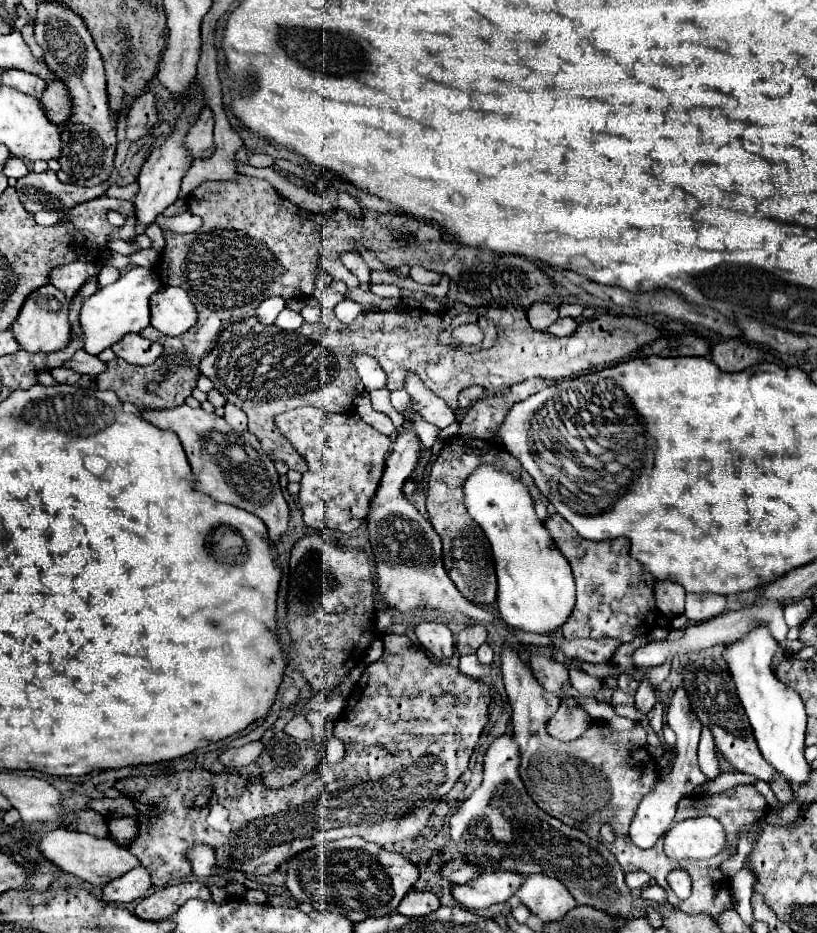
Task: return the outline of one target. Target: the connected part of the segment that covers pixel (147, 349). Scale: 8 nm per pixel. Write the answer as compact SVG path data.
M134 333L124 335L110 349L116 353L116 357L124 359L130 365L152 365L162 355L160 343L146 341L144 337L134 335Z

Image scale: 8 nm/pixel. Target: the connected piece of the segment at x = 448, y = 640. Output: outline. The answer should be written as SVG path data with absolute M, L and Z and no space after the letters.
M420 623L416 627L420 645L438 661L450 659L454 655L454 635L446 625L440 623Z

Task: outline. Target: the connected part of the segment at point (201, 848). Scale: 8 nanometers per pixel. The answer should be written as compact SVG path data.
M194 845L192 849L186 851L186 859L190 861L192 873L196 877L214 877L214 875L218 875L214 849L210 849L206 845Z

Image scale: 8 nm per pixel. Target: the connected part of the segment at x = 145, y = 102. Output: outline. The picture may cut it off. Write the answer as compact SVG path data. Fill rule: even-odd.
M144 93L136 99L136 103L130 107L130 113L126 117L126 139L138 141L142 135L148 133L148 129L156 123L156 105L154 95Z

